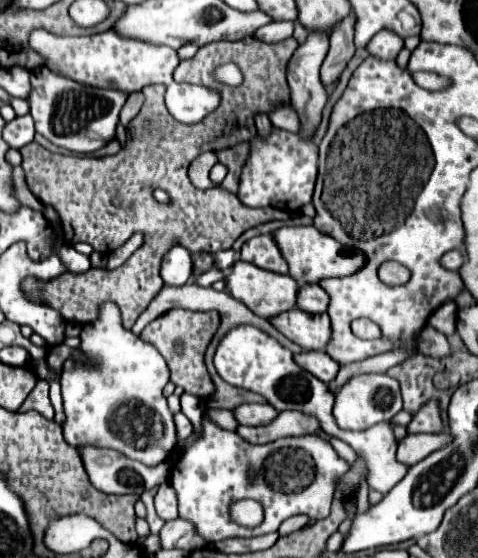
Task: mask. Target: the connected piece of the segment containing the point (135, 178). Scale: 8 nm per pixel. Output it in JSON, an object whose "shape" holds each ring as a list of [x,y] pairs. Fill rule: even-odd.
{"shape":[[[244,37],[240,41],[220,41],[220,43],[210,43],[198,49],[198,53],[192,59],[180,61],[180,65],[176,67],[176,81],[188,81],[188,83],[198,83],[198,85],[206,85],[206,87],[218,87],[222,93],[222,103],[220,107],[206,115],[200,123],[196,125],[184,125],[174,121],[174,117],[168,113],[166,105],[164,105],[164,85],[152,85],[146,87],[142,93],[146,97],[144,107],[140,109],[138,117],[128,125],[128,141],[126,147],[120,149],[120,153],[112,155],[112,157],[78,157],[78,155],[56,155],[50,153],[48,149],[44,149],[42,145],[38,145],[36,141],[32,141],[30,145],[26,145],[24,149],[20,149],[22,155],[22,169],[26,175],[26,185],[28,189],[44,203],[44,205],[54,205],[56,211],[60,213],[62,219],[62,229],[64,229],[64,239],[68,243],[90,243],[96,251],[100,253],[110,253],[116,247],[120,247],[124,241],[128,241],[134,233],[142,233],[144,235],[144,243],[142,247],[132,253],[132,257],[120,265],[118,269],[88,269],[86,273],[64,273],[58,275],[56,279],[50,281],[38,281],[34,277],[28,277],[22,281],[22,287],[26,291],[26,297],[30,301],[36,303],[44,303],[52,309],[56,309],[62,319],[66,323],[78,323],[78,325],[86,325],[92,319],[96,319],[98,315],[98,305],[106,303],[106,301],[114,301],[118,303],[121,312],[122,324],[126,329],[131,329],[138,315],[148,307],[148,303],[160,293],[160,289],[164,287],[162,279],[160,279],[160,261],[166,255],[168,247],[172,243],[180,243],[184,245],[192,255],[202,253],[196,261],[194,261],[194,269],[208,269],[212,267],[212,253],[220,251],[220,249],[230,249],[232,243],[250,227],[256,227],[260,223],[266,221],[274,221],[274,219],[288,219],[290,215],[286,211],[280,211],[276,207],[270,209],[252,209],[252,207],[244,207],[240,203],[240,199],[236,195],[232,195],[230,191],[222,189],[222,187],[212,187],[212,189],[196,189],[190,179],[188,179],[188,165],[202,153],[202,151],[216,151],[216,149],[226,149],[232,145],[238,145],[240,141],[248,141],[250,137],[256,135],[256,127],[254,127],[254,113],[264,111],[268,113],[272,109],[272,105],[276,103],[286,103],[290,105],[290,89],[286,83],[286,65],[292,57],[292,53],[296,51],[298,41],[294,37],[288,37],[280,43],[264,43],[256,37]],[[224,63],[236,63],[242,71],[242,83],[240,87],[228,87],[222,83],[216,83],[214,79],[214,69],[224,65]],[[52,157],[62,157],[60,161],[60,169],[54,175],[54,171],[48,171],[48,163],[52,163]],[[154,189],[164,189],[170,195],[170,201],[166,205],[158,203],[154,199]]]}

